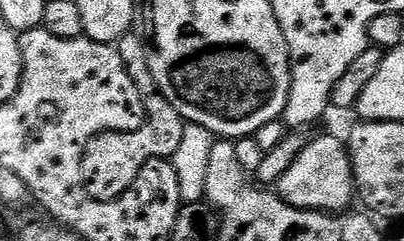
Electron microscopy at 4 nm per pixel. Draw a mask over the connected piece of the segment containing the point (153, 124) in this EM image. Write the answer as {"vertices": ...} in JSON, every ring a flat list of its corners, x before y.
{"vertices":[[130,31,120,38,118,48,122,63,128,68,130,79,140,92,144,104,144,125,132,133,99,133,84,149,82,159,82,183,84,190,96,201,117,201,138,179,142,167,154,159,171,159,182,144,184,116,160,94,158,83,148,66,148,50,141,34]]}

